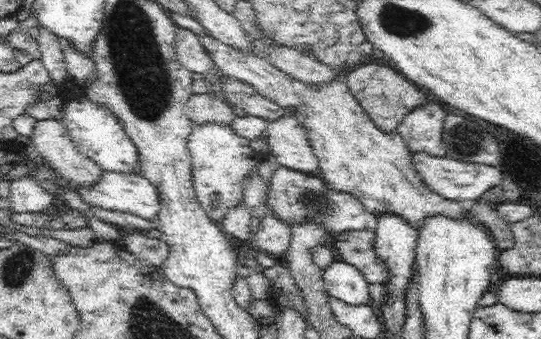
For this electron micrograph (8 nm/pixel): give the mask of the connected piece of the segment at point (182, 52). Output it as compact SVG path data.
M179 26L176 27L176 55L178 61L198 77L215 68L213 59L199 42L199 37Z

